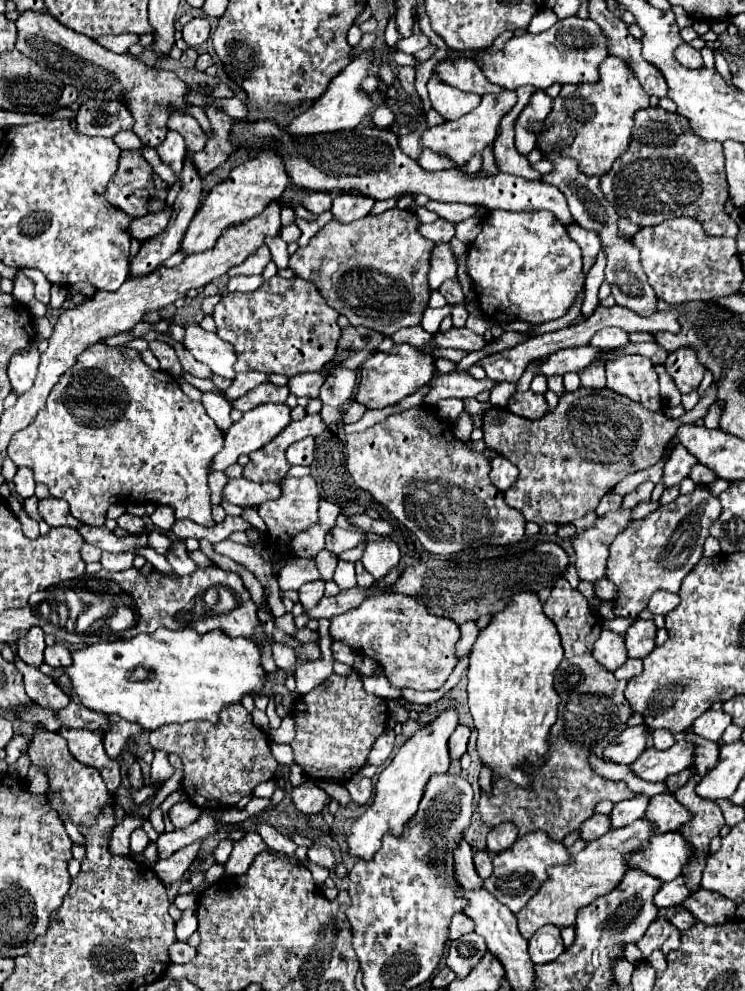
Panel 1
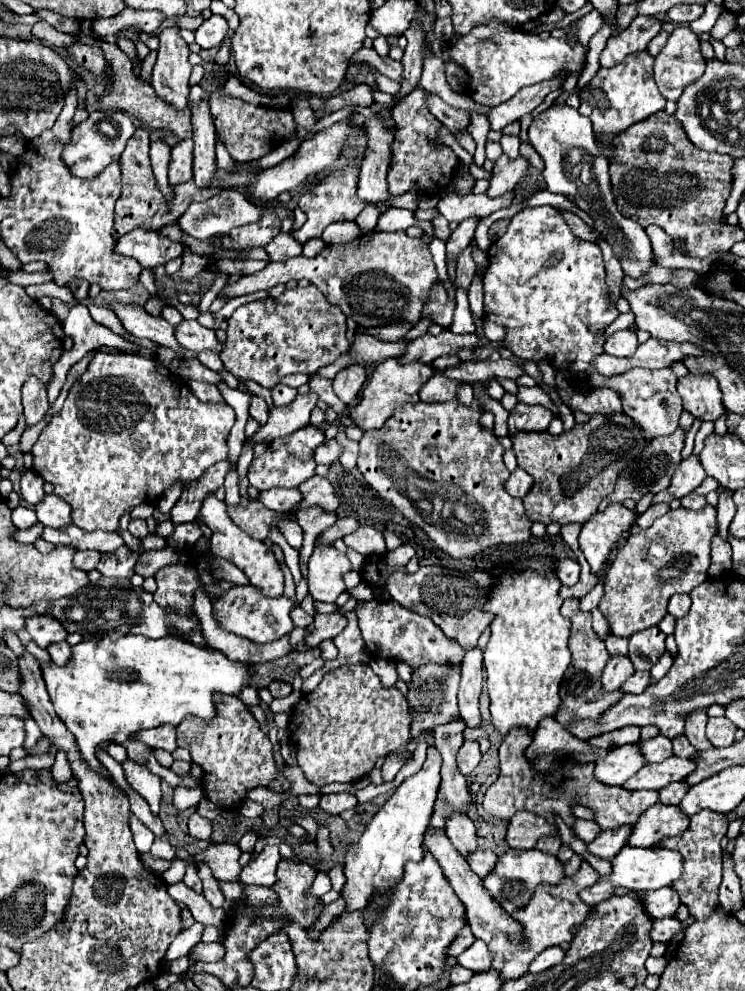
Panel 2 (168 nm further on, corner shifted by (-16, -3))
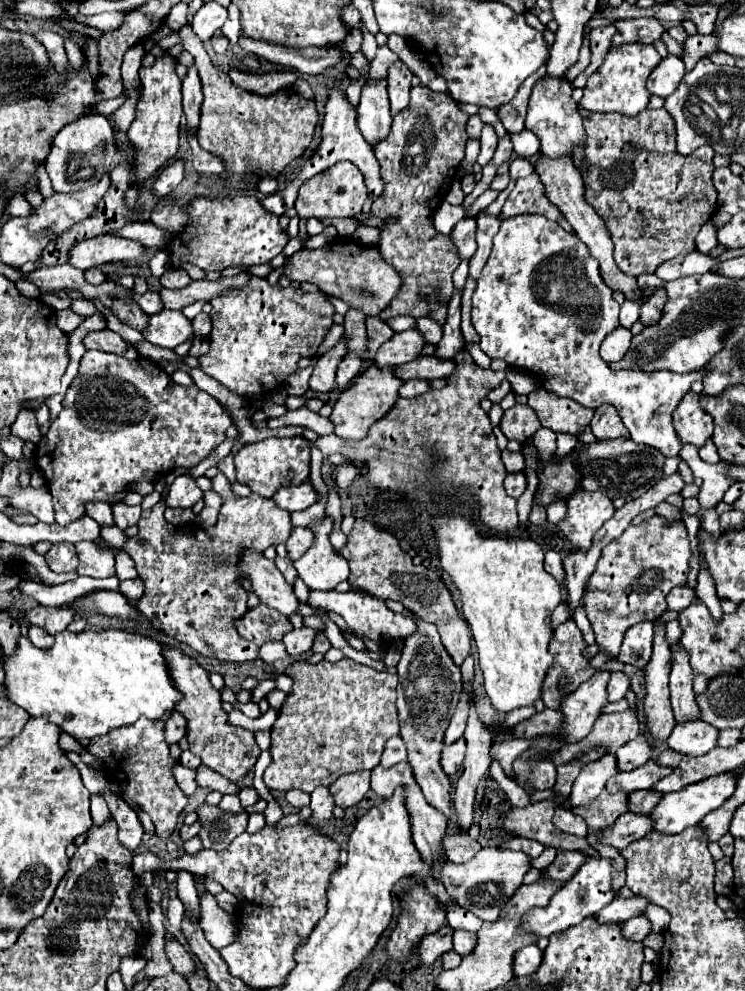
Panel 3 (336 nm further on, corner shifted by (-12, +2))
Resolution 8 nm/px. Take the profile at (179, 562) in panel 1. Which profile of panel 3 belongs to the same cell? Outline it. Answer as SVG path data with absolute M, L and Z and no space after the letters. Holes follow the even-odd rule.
M118 552L116 554L116 576L120 580L130 580L130 578L138 578L136 574L136 568L134 568L134 562L132 558L126 554L126 552Z

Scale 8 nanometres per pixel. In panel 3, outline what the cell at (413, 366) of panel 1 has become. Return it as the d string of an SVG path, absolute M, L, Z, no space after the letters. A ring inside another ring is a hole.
M374 364L364 370L350 386L348 390L342 390L334 408L332 408L332 414L330 414L330 422L334 424L334 434L340 436L340 438L346 438L346 440L362 440L366 438L370 426L380 420L392 406L394 402L398 400L398 388L402 386L404 382L400 378L394 376L392 368L376 368Z

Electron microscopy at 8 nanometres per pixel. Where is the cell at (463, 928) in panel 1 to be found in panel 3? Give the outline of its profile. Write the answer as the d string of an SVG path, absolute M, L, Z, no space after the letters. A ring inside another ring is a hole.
M442 926L440 930L436 930L436 934L426 934L420 940L420 946L418 946L420 964L430 966L436 958L440 958L448 950L452 950L452 928Z

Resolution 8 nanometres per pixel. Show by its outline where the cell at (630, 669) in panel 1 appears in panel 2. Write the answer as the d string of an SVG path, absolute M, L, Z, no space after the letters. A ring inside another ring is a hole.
M636 671L632 677L624 681L620 687L624 693L642 693L650 683L650 671Z

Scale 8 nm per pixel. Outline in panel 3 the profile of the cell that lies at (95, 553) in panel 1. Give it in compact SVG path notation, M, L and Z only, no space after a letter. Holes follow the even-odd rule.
M68 542L52 544L52 548L44 554L44 558L46 558L46 564L52 572L72 572L78 566L76 550Z

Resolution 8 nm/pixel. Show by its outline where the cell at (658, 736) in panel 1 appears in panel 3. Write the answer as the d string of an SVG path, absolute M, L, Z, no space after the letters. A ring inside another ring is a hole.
M636 736L634 740L626 742L624 746L618 748L618 770L630 772L642 764L646 764L652 756L652 746L646 736Z

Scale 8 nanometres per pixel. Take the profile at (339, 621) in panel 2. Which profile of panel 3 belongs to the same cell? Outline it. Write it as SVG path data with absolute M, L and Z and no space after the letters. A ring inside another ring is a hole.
M300 628L300 630L288 632L288 634L282 638L288 656L298 658L298 656L302 656L304 652L310 652L312 640L314 640L316 634L318 634L318 632L312 630L312 628Z

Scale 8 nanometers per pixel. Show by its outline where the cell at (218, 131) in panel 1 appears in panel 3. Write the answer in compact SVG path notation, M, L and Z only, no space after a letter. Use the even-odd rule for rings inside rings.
M186 24L178 34L182 38L184 50L194 56L204 88L198 142L206 152L218 156L226 164L228 174L254 172L258 176L278 176L292 160L304 154L312 142L318 120L314 100L302 98L294 88L284 88L270 96L246 92L238 88L226 72L218 70L210 62L204 42L200 42L190 24Z

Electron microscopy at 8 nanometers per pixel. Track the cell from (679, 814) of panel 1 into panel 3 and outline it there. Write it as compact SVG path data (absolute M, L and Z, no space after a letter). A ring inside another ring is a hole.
M626 812L614 822L612 830L604 830L604 834L600 834L600 844L622 850L628 844L642 838L644 834L648 834L650 830L652 830L652 820L648 816Z

